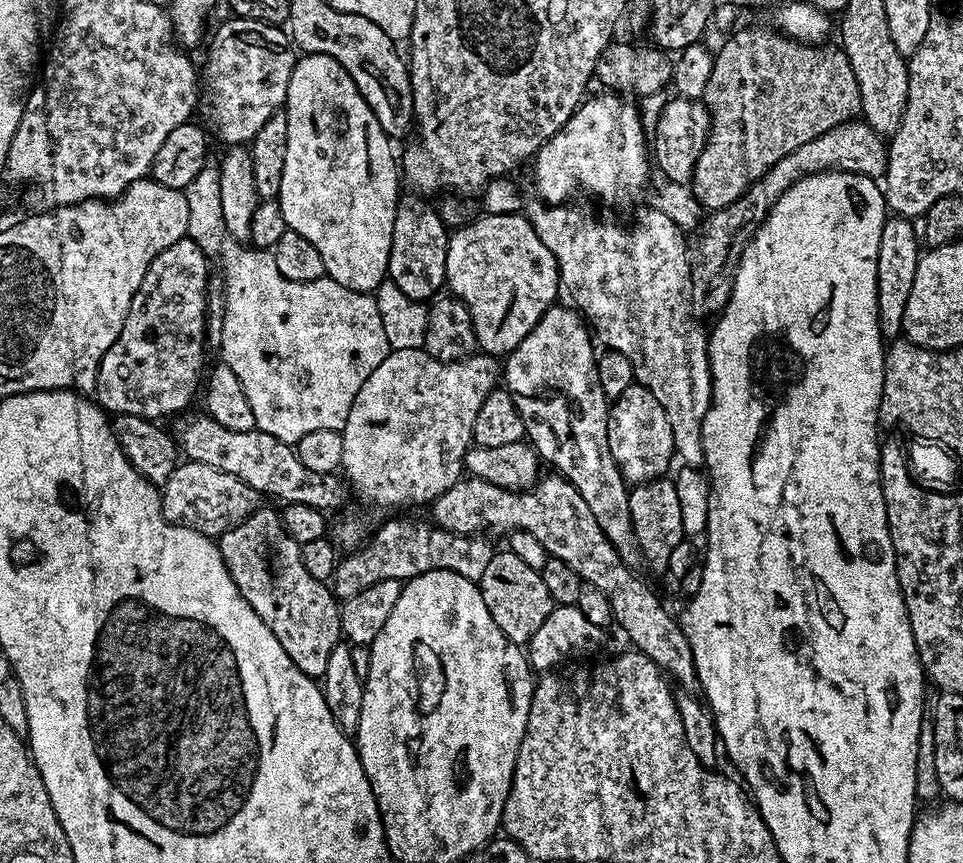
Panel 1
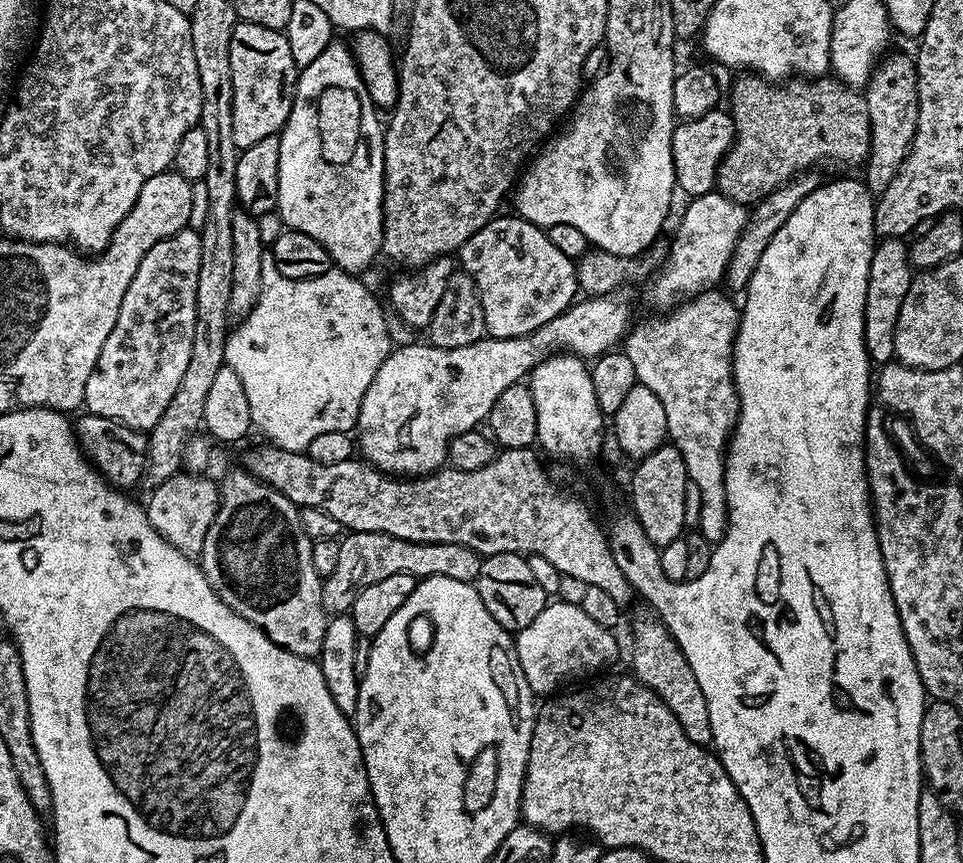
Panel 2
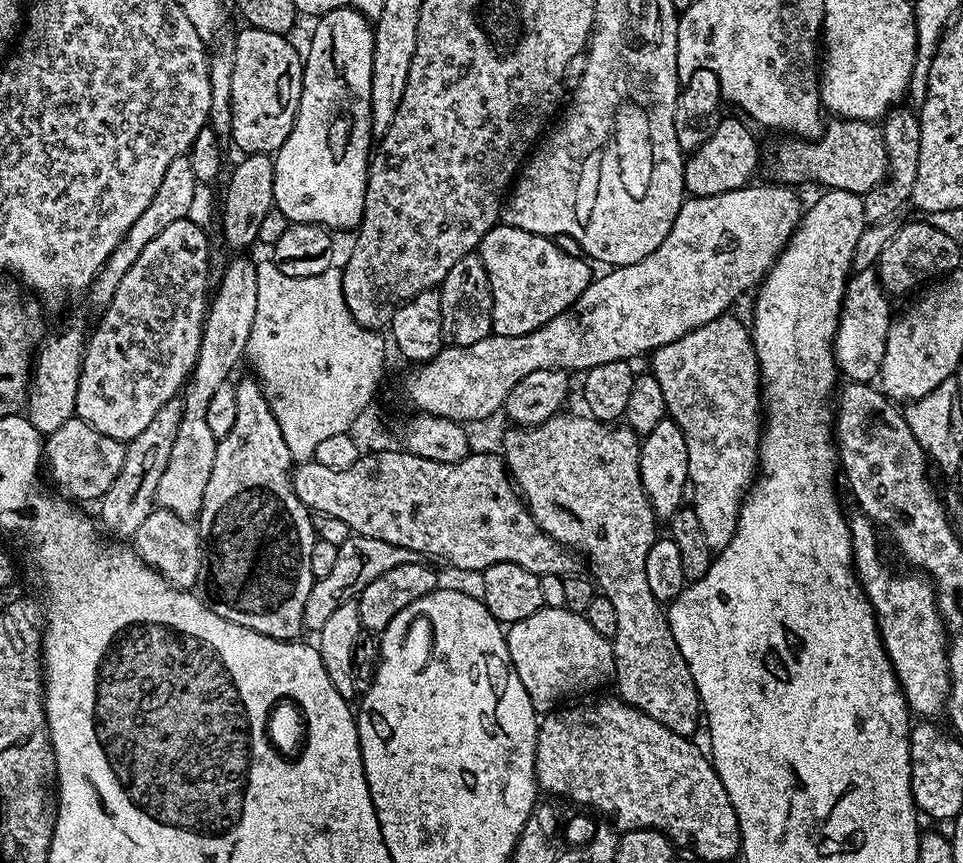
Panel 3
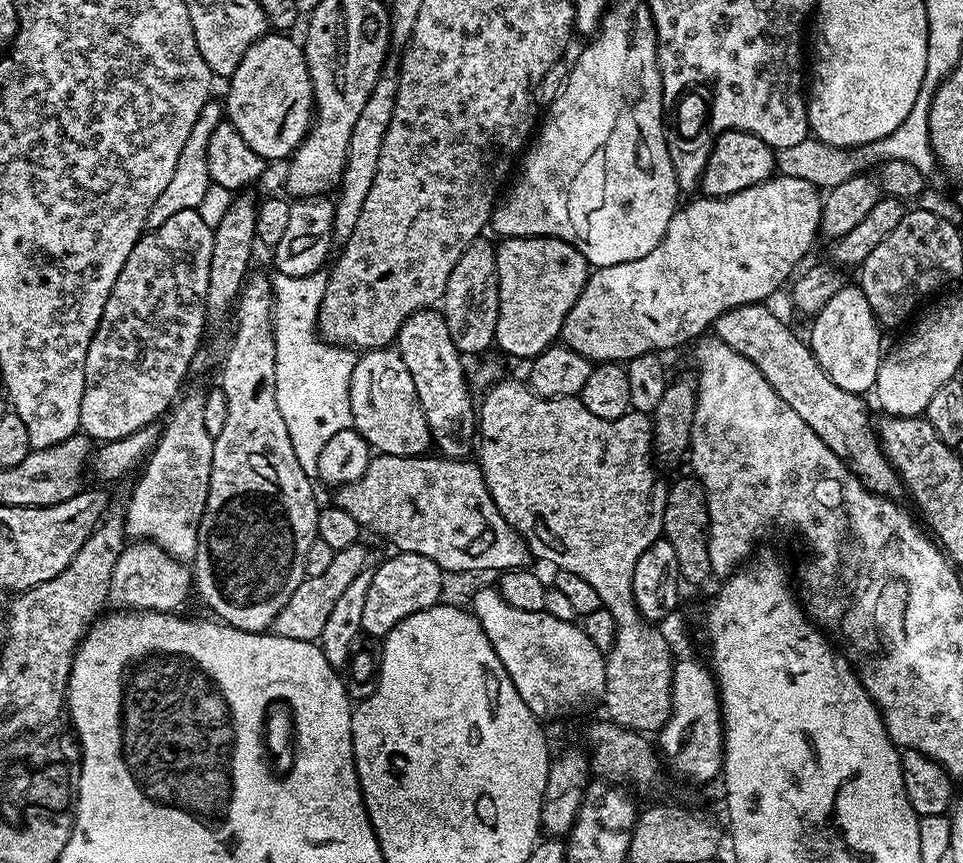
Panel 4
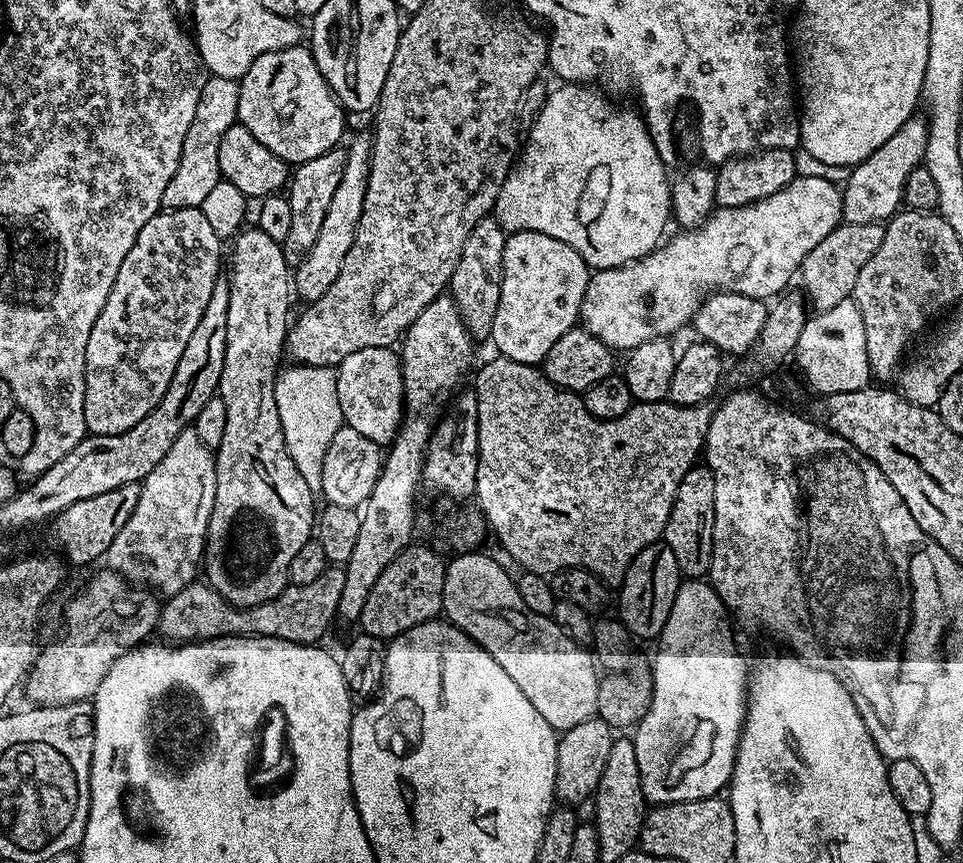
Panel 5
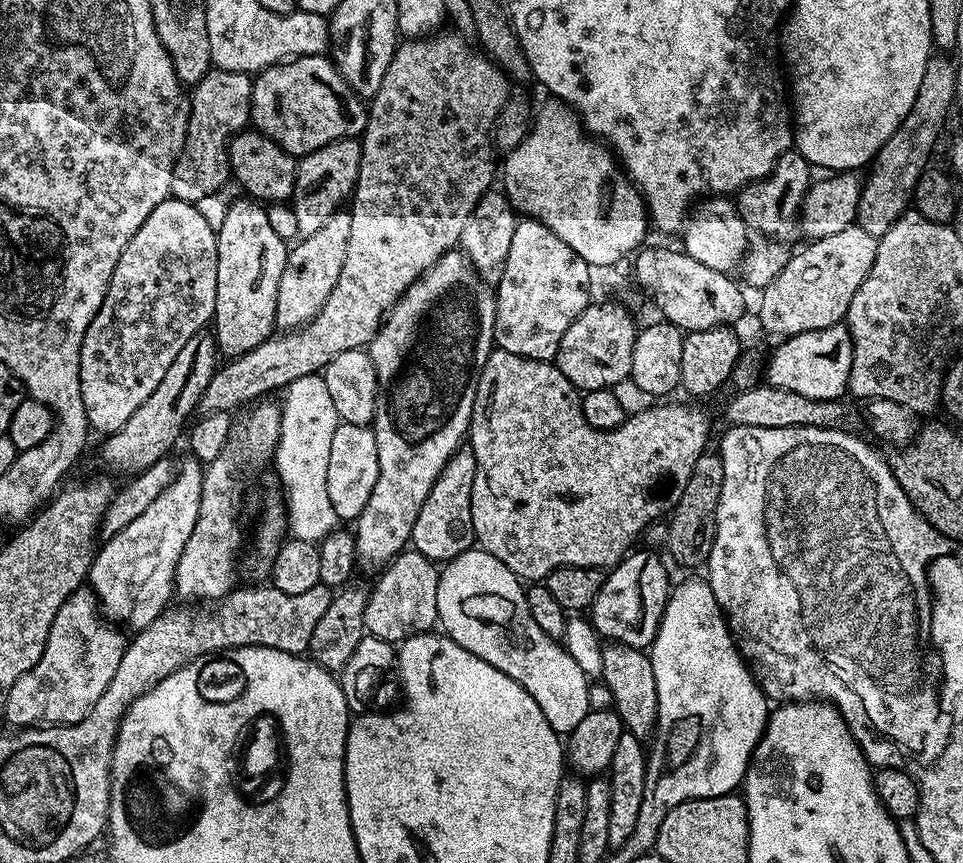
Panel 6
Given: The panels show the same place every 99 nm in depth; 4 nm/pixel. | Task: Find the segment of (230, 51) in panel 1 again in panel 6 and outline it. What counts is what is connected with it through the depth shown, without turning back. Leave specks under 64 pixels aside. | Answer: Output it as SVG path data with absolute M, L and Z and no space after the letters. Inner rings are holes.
M327 55L297 56L283 64L270 65L253 79L250 120L255 131L269 136L291 156L299 158L335 140L359 137L368 121L368 109Z

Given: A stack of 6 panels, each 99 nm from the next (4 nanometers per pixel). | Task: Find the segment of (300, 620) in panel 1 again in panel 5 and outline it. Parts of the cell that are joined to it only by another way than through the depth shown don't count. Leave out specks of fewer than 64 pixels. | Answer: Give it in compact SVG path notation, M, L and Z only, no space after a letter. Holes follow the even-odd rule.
M255 226L245 227L230 245L232 273L226 276L230 286L230 310L226 310L226 358L218 389L219 396L226 402L226 430L219 448L214 452L216 493L208 523L206 580L213 590L239 610L270 602L289 587L290 562L314 532L314 508L312 512L309 477L303 476L286 450L282 422L278 418L274 398L278 375L276 363L280 360L280 354L285 353L290 327L290 265L286 262L282 245L262 234L262 230Z

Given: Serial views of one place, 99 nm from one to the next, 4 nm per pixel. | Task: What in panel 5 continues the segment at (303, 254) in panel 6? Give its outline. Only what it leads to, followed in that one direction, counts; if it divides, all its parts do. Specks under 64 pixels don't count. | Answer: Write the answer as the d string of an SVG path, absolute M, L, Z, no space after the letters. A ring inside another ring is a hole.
M356 136L346 144L346 166L342 170L342 178L334 190L334 198L326 209L326 218L322 218L322 227L318 229L318 239L310 246L310 254L294 268L294 292L311 302L322 298L334 278L342 270L342 262L346 262L346 254L350 254L350 246L354 246L354 234L358 230L358 218L362 218L362 202L366 202L368 175L370 174L370 158L372 157L372 137Z

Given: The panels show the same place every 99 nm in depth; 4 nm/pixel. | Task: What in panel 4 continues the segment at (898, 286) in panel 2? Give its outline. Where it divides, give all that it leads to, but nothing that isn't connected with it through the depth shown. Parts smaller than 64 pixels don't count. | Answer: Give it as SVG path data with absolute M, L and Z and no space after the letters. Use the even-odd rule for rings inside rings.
M845 286L838 290L838 294L834 294L834 298L830 298L830 302L826 302L826 306L816 313L811 324L810 347L834 386L861 394L871 393L876 387L878 366L882 359L882 326L876 321L874 310L870 310L870 302L860 287Z

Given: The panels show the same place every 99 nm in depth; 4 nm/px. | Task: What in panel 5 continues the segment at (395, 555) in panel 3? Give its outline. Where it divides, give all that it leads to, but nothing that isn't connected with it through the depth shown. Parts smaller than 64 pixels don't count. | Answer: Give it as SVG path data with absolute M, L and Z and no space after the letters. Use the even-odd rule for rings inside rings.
M325 567L317 580L309 584L292 584L270 602L256 608L237 610L222 598L207 582L193 582L163 601L160 609L159 635L172 642L199 642L215 640L218 636L273 636L275 640L288 640L292 644L320 642L324 631L337 619L338 598L346 586L344 568ZM201 583L201 584L200 584ZM172 639L172 640L171 640Z

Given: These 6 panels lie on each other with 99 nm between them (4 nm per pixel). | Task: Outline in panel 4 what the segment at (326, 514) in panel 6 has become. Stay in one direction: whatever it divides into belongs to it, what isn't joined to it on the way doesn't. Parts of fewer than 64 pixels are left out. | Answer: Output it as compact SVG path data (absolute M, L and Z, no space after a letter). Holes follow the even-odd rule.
M321 270L309 276L287 276L276 272L271 281L278 410L282 410L282 418L286 418L286 430L290 430L290 442L294 442L298 466L309 474L315 474L322 446L326 446L338 430L352 427L348 391L358 356L347 346L329 344L320 339L316 319L326 294L327 271Z

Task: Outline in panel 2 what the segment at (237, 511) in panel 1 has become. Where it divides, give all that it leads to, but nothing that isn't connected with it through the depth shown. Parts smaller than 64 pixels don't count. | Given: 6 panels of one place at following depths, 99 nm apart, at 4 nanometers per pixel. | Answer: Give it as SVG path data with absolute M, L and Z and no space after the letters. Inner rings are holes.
M177 474L162 482L157 488L151 489L152 497L146 500L146 511L154 530L162 534L180 552L193 558L199 557L204 549L204 539L214 522L214 514L220 505L220 490L217 481L207 480L204 474Z

